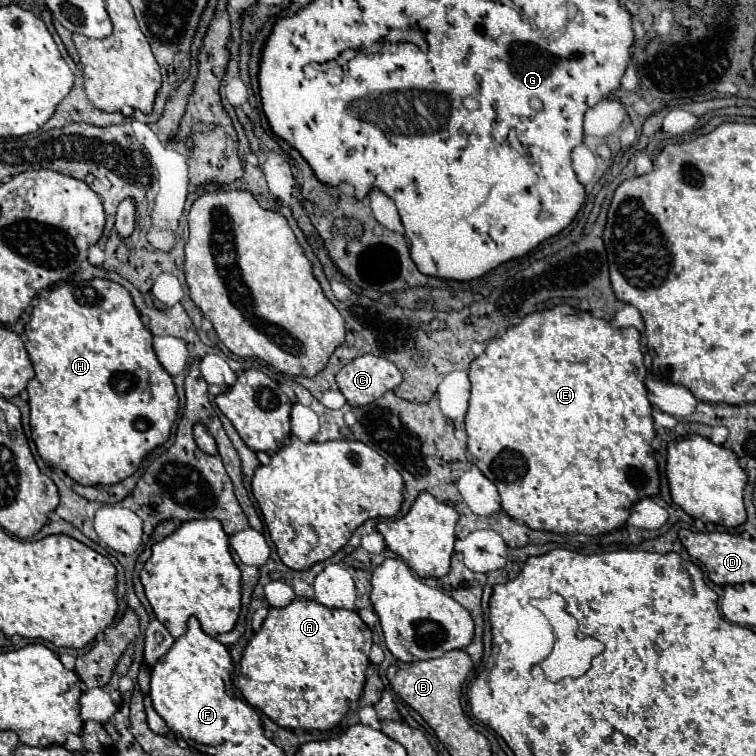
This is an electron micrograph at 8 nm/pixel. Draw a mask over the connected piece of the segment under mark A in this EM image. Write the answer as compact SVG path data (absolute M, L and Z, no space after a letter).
M296 598L286 608L270 608L260 632L244 648L240 670L234 678L236 688L244 694L250 706L264 712L278 726L288 730L330 730L334 728L350 706L360 700L366 682L366 668L370 664L368 652L372 648L372 630L360 620L354 610L328 610L316 600Z

